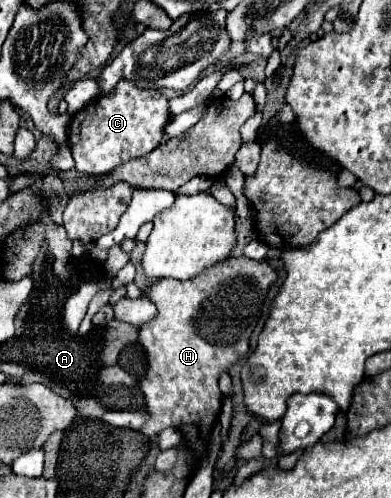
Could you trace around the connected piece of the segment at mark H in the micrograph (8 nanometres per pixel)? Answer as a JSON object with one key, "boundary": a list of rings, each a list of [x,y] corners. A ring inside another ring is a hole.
{"boundary":[[[245,255],[229,257],[227,261],[213,265],[207,273],[179,281],[179,279],[159,279],[147,285],[141,295],[145,295],[155,307],[155,321],[149,321],[139,329],[137,341],[147,353],[147,371],[141,377],[141,391],[145,395],[145,405],[149,419],[139,429],[143,435],[151,437],[153,431],[163,431],[165,427],[175,427],[187,439],[191,453],[195,453],[195,465],[199,465],[207,445],[211,431],[217,423],[217,415],[221,411],[221,391],[217,389],[217,379],[223,371],[227,371],[237,359],[241,359],[249,349],[249,337],[257,325],[263,299],[277,279],[277,273],[265,261],[253,261]]]}

